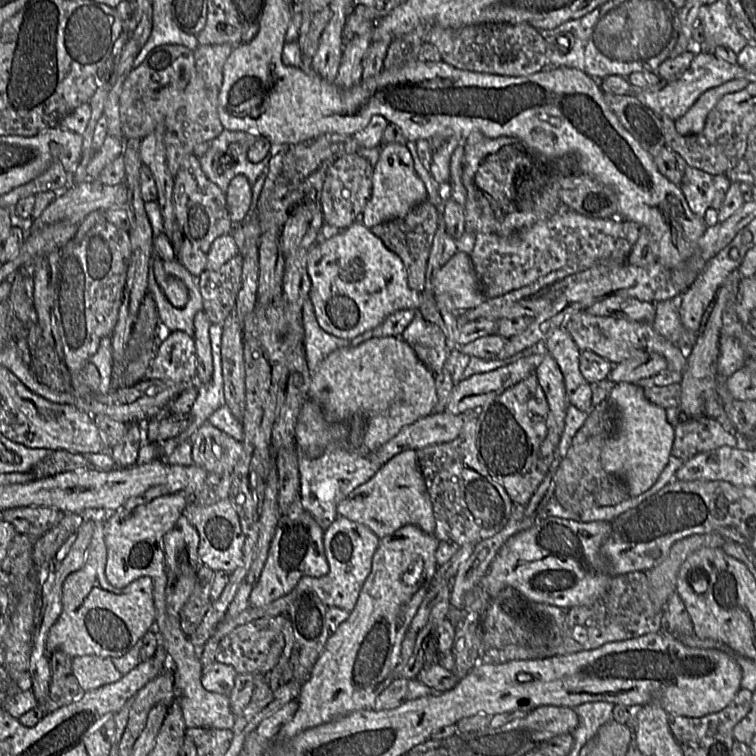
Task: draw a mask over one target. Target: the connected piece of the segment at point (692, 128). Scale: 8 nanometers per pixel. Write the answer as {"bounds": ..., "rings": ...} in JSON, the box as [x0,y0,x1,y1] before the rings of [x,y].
{"bounds":[674,78,750,135],"rings":[[[738,78],[705,91],[683,116],[674,120],[678,133],[693,135],[701,132],[709,112],[718,101],[726,94],[744,89],[750,82],[749,79]]]}

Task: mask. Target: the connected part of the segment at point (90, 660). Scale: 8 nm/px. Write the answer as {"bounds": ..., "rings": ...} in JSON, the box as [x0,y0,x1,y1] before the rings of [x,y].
{"bounds":[72,655,123,692],"rings":[[[96,655],[73,657],[72,671],[84,692],[117,682],[123,677],[112,658]]]}

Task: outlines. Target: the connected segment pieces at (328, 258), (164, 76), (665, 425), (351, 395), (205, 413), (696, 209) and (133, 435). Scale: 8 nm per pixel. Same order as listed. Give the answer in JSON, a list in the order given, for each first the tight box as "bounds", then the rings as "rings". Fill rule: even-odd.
[{"bounds":[307,219,422,340],"rings":[[[359,219],[340,233],[326,240],[318,240],[309,250],[307,271],[311,279],[309,298],[320,327],[342,339],[351,340],[372,330],[397,310],[418,310],[422,300],[422,292],[409,287],[401,258],[389,250],[383,241],[372,233],[371,228],[366,227]]]},{"bounds":[119,44,224,177],"rings":[[[163,44],[151,50],[145,60],[134,67],[125,78],[119,98],[120,120],[125,138],[143,139],[157,125],[165,128],[164,146],[170,174],[174,177],[183,158],[194,148],[219,136],[224,127],[218,114],[218,96],[208,92],[205,82],[197,71],[194,50],[181,44]]]},{"bounds":[601,383,675,496],"rings":[[[636,383],[616,384],[607,400],[614,412],[614,431],[602,448],[601,465],[626,484],[630,496],[638,496],[654,485],[665,468],[675,429],[667,419],[667,411],[651,403],[644,395],[644,388]]]},{"bounds":[309,336,437,453],"rings":[[[387,336],[387,337],[376,337],[371,338],[358,346],[347,346],[340,348],[329,354],[318,366],[318,368],[311,373],[311,382],[309,386],[309,398],[320,404],[326,418],[331,422],[342,422],[354,416],[360,416],[365,421],[365,431],[363,435],[362,444],[356,451],[360,453],[369,453],[374,451],[388,439],[394,436],[403,427],[414,423],[415,421],[430,415],[434,412],[437,405],[437,388],[433,373],[428,369],[423,361],[418,357],[415,350],[400,336]]]},{"bounds":[158,323,225,456],"rings":[[[212,323],[209,329],[209,334],[212,344],[214,365],[212,380],[207,384],[197,383],[197,379],[195,382],[191,382],[197,386],[198,396],[189,412],[189,424],[179,435],[160,444],[158,450],[161,456],[170,455],[178,445],[189,440],[191,435],[208,420],[209,416],[225,404],[221,368],[222,324]]]},{"bounds":[679,166,732,224],"rings":[[[687,166],[679,184],[687,203],[696,215],[708,220],[709,224],[721,222],[717,219],[717,211],[720,208],[732,181],[724,174],[709,174],[700,169]]]},{"bounds":[110,420,149,468],"rings":[[[149,420],[139,423],[128,423],[128,433],[125,439],[110,448],[110,454],[118,468],[127,468],[137,464],[140,453],[140,445],[143,443],[142,434],[148,438]]]}]

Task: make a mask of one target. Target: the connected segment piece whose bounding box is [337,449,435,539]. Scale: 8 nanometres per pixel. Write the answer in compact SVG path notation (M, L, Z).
M404 450L383 463L372 478L355 488L337 505L337 514L367 526L380 539L407 524L418 526L424 532L432 534L435 529L433 506L426 489L424 477L418 465L416 450Z

